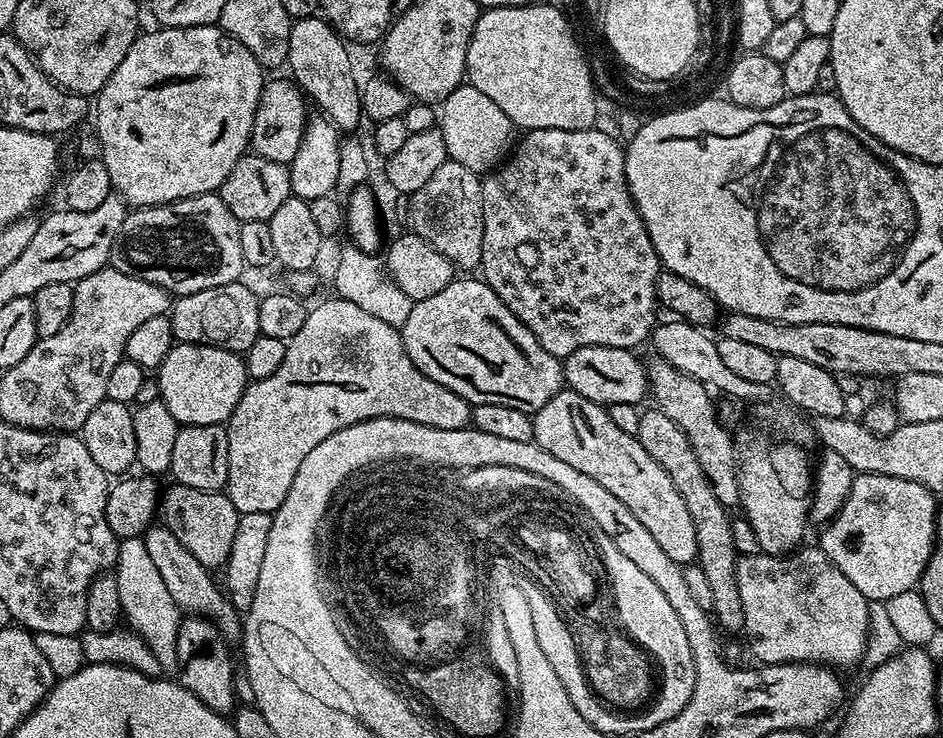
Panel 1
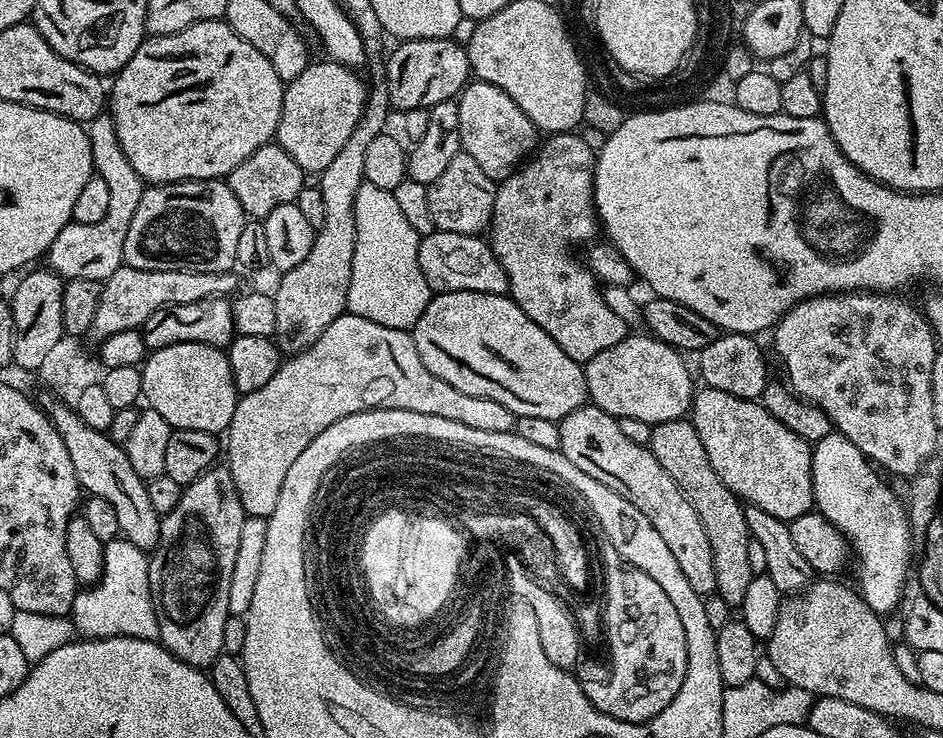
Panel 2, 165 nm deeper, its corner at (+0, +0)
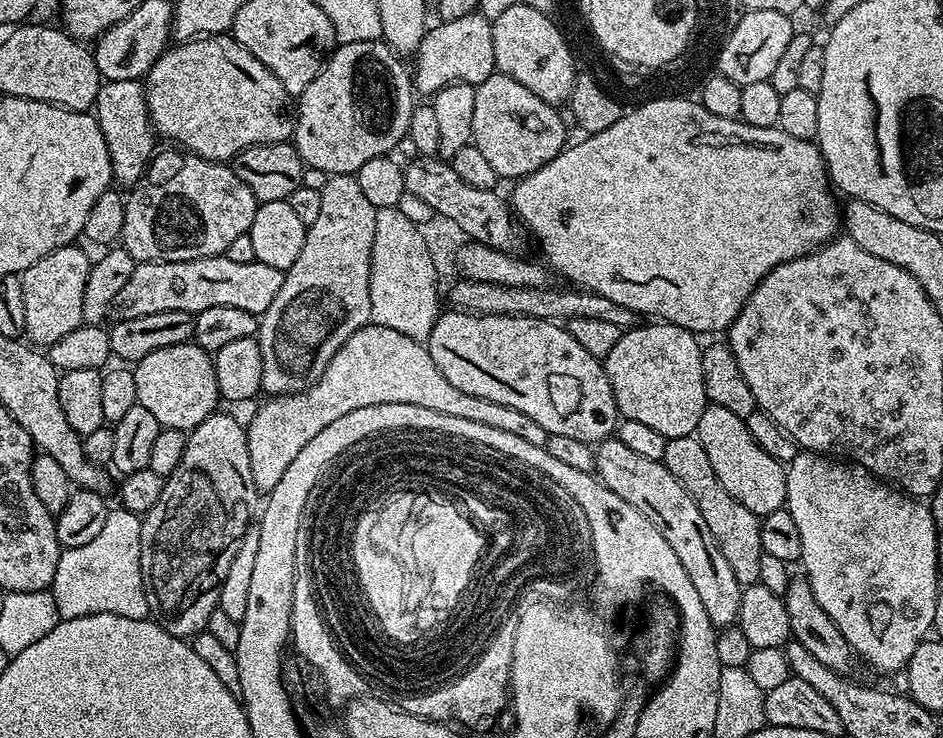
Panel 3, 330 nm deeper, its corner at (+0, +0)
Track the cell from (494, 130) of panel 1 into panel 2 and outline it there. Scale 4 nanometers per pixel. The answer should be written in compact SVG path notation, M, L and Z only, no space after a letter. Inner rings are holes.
M473 79L458 97L458 130L460 131L460 147L478 167L486 178L502 181L520 167L521 163L533 155L537 147L538 130L526 114L498 86L488 84L485 80Z

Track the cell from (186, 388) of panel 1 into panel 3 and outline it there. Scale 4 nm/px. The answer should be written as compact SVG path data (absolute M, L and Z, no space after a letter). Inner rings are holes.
M195 342L166 346L146 354L134 371L138 382L138 402L158 418L166 428L197 428L202 421L217 411L221 403L218 378L214 378L213 357L203 352Z

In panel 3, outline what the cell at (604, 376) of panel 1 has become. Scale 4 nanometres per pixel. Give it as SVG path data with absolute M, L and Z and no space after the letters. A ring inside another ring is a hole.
M644 322L621 331L614 350L602 361L606 378L610 378L610 390L614 390L617 413L623 419L643 422L668 440L693 435L708 404L702 382L702 344L696 340L699 340L697 333L667 322Z

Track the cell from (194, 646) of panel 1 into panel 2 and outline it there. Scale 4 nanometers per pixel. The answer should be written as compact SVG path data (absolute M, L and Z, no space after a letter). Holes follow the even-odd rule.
M213 466L181 491L178 502L163 513L160 521L160 541L148 556L150 594L158 618L159 643L191 668L207 670L225 651L224 635L230 621L230 577L234 574L234 558L238 555L238 537L242 534L244 519L246 513L232 481L232 471L227 466Z

